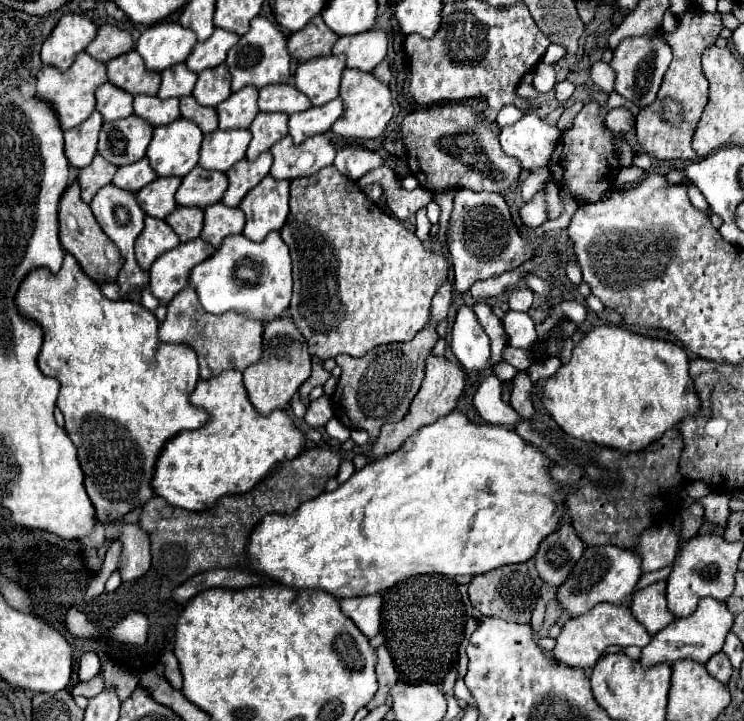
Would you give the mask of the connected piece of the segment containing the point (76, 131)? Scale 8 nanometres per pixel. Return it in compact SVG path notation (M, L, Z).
M92 112L90 118L86 118L82 124L70 128L64 132L64 154L74 168L86 168L94 154L96 154L96 142L98 142L98 130L102 126L102 116L98 112Z

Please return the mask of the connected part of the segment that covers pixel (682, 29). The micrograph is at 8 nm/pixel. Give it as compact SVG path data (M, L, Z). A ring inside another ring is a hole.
M694 4L678 16L678 30L672 34L664 34L668 46L672 48L674 60L664 74L664 82L654 104L640 110L636 116L636 138L644 146L648 154L654 154L658 160L696 160L698 154L692 148L692 136L700 114L708 102L708 82L700 70L700 56L702 50L714 44L716 36L720 34L722 22L720 14L706 14L698 10Z

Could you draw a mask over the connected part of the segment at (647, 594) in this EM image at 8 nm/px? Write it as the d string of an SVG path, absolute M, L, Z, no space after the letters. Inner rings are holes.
M656 582L648 588L636 590L630 612L648 630L648 634L656 634L666 628L674 620L674 614L666 610L666 582Z

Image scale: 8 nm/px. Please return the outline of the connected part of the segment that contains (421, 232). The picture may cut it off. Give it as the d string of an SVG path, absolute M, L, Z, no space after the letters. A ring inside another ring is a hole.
M424 208L418 210L418 212L416 212L416 218L418 218L416 234L418 234L420 238L424 238L424 242L426 242L426 240L428 240L428 232L430 232L430 222L428 222L428 218L426 218L426 210L424 210Z

